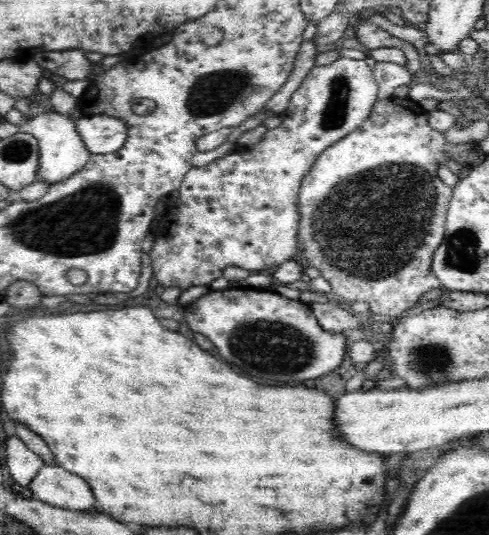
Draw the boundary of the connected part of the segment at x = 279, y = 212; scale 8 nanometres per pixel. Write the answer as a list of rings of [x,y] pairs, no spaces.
[[[342,58],[323,66],[314,66],[300,87],[292,95],[288,109],[285,109],[279,117],[282,118],[282,124],[275,129],[268,130],[262,139],[251,147],[241,146],[235,151],[216,158],[203,167],[192,166],[189,172],[184,176],[180,187],[178,187],[178,200],[170,204],[167,212],[158,220],[157,227],[154,228],[155,244],[152,245],[150,256],[152,258],[153,277],[155,277],[160,285],[164,288],[170,286],[178,286],[186,289],[192,286],[203,285],[208,286],[214,279],[223,275],[223,269],[228,266],[236,266],[246,268],[248,271],[259,272],[269,267],[280,266],[286,261],[298,258],[298,241],[297,233],[299,228],[300,216],[298,213],[297,203],[298,194],[303,177],[311,170],[312,164],[315,163],[317,157],[330,145],[335,144],[339,139],[346,137],[352,131],[359,129],[364,121],[368,121],[374,111],[374,104],[378,101],[378,86],[373,74],[373,69],[366,64],[364,60]]]

